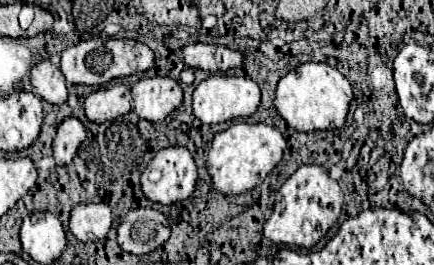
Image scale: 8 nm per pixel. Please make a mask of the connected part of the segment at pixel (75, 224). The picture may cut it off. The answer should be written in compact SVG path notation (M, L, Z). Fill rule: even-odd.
M107 203L77 205L71 211L69 231L83 243L103 239L113 225L113 213Z

